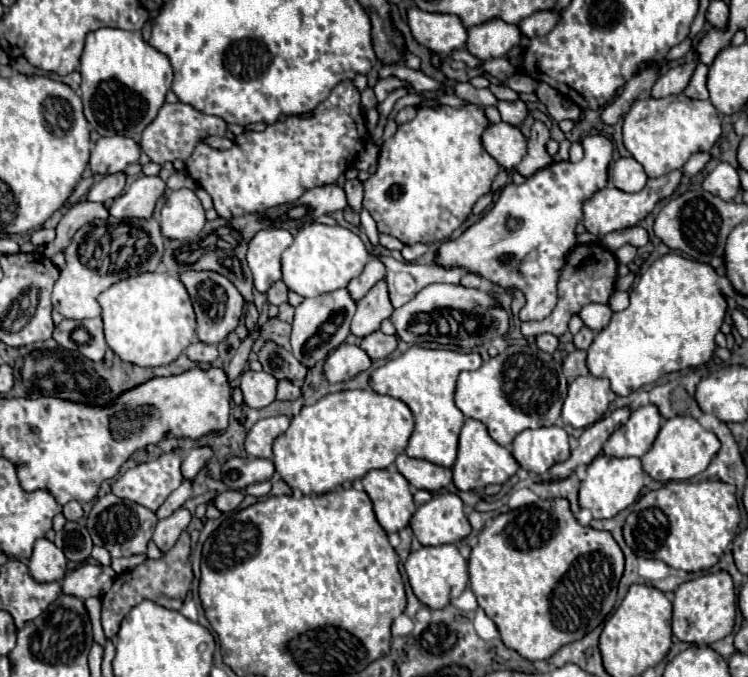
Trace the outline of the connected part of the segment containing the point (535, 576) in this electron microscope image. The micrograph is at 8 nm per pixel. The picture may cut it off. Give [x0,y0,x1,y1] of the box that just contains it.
[468,499,624,661]

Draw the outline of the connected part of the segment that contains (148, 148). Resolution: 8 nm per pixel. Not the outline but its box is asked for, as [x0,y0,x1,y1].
[140,103,226,165]

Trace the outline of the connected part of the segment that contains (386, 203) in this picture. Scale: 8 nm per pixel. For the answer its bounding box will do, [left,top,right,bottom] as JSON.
[364,103,500,245]

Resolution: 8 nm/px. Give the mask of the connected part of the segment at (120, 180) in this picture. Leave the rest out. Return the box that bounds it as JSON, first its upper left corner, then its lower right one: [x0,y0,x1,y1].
[86,173,126,203]

